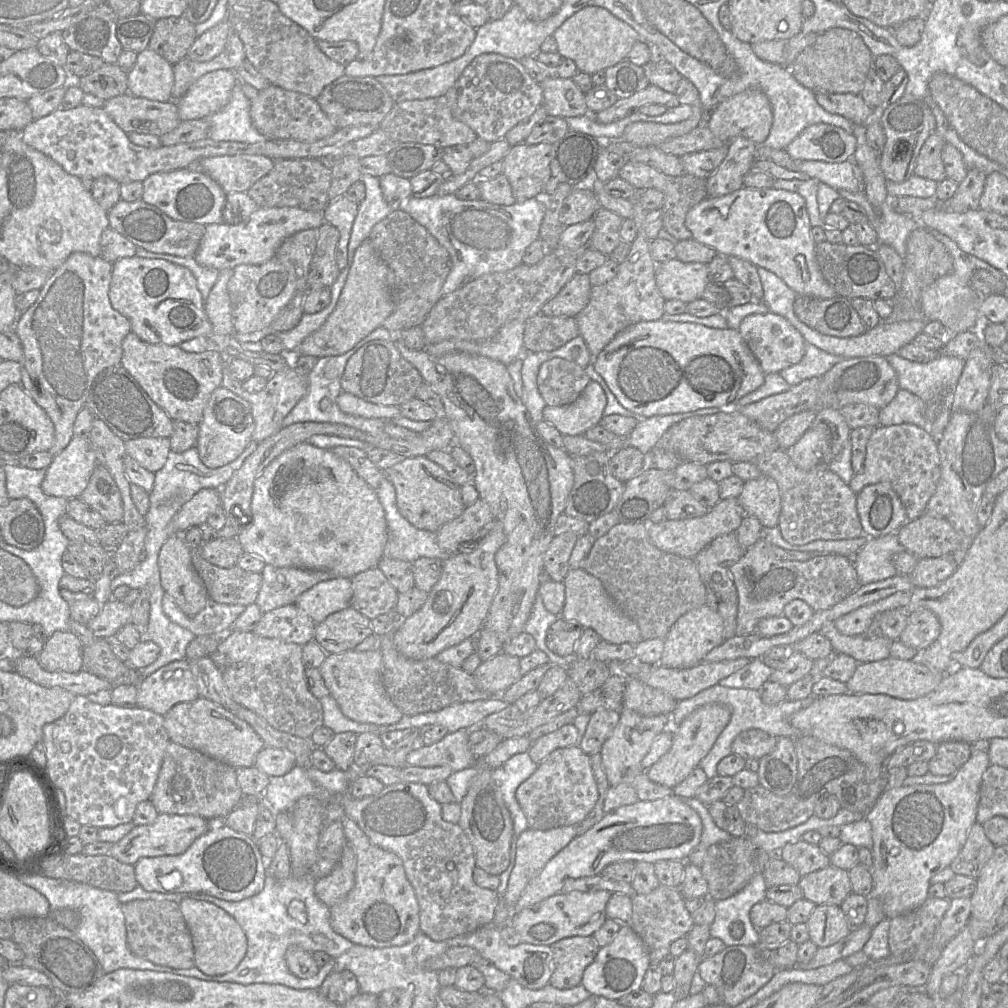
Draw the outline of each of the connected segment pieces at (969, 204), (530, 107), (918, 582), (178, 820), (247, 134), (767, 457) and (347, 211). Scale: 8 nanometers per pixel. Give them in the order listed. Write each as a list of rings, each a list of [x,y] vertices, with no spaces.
[[[969,170],[964,180],[958,185],[955,194],[945,201],[937,201],[936,207],[949,213],[963,213],[977,209],[986,177],[987,174],[983,171]]]
[[[485,53],[476,57],[445,95],[453,115],[472,128],[478,137],[489,143],[504,138],[512,127],[532,115],[542,104],[540,83],[531,78],[519,60],[496,53]]]
[[[950,555],[919,559],[908,575],[915,588],[934,587],[950,577],[958,565]]]
[[[158,814],[151,824],[135,826],[121,840],[113,843],[109,856],[122,863],[135,865],[144,857],[180,855],[209,829],[209,821],[197,815]]]
[[[238,82],[229,103],[218,112],[203,118],[208,120],[208,138],[248,144],[265,141],[266,137],[257,131],[252,122],[250,109],[251,100],[242,92]]]
[[[782,449],[757,456],[753,463],[778,485],[781,512],[777,527],[790,544],[804,545],[815,540],[841,540],[863,535],[856,508],[856,493],[829,469],[802,470]]]
[[[341,195],[330,200],[322,212],[325,222],[335,226],[340,233],[336,248],[336,263],[339,271],[342,271],[347,264],[348,243],[358,207],[358,203]]]

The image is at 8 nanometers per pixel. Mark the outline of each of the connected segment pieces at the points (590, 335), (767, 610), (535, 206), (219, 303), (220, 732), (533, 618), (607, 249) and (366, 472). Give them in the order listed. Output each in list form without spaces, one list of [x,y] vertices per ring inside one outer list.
[[[638,191],[633,198],[633,221],[637,227],[637,236],[630,244],[625,260],[618,265],[618,272],[608,282],[592,287],[590,299],[585,308],[575,317],[579,334],[584,339],[592,359],[596,358],[604,347],[622,330],[630,325],[659,320],[665,314],[665,299],[660,294],[655,280],[656,263],[650,255],[650,241],[644,236],[642,223],[646,210],[638,202]]]
[[[760,537],[737,563],[729,567],[738,594],[736,636],[753,634],[761,619],[782,615],[786,604],[794,599],[805,601],[816,612],[841,602],[859,587],[851,558],[830,554],[806,561],[781,561],[776,559],[772,547]]]
[[[435,194],[426,198],[410,196],[401,202],[400,209],[423,225],[449,252],[452,267],[442,287],[442,296],[446,296],[483,275],[505,272],[521,264],[528,246],[539,238],[545,199],[499,205],[482,199],[461,200],[455,194]]]
[[[233,269],[219,271],[217,280],[204,300],[204,309],[214,333],[234,335],[231,304],[227,291]]]
[[[200,697],[193,702],[183,702],[175,705],[163,716],[163,726],[171,742],[197,750],[233,768],[254,767],[258,753],[265,748],[263,740],[248,723],[206,698]]]
[[[538,593],[523,632],[533,636],[537,649],[548,656],[549,665],[565,665],[567,668],[570,660],[555,654],[546,645],[547,632],[559,617],[561,616],[554,615],[545,608],[541,595]]]
[[[599,207],[593,217],[595,229],[589,246],[609,256],[621,242],[620,227],[623,218],[605,208]]]
[[[338,446],[330,449],[334,454],[347,461],[355,472],[365,480],[374,490],[376,490],[381,481],[386,477],[386,472],[378,468],[368,457],[365,450]]]

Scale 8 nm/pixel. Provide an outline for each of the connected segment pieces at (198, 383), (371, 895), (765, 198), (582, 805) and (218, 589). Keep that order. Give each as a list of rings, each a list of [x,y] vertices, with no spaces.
[[[132,332],[122,342],[121,366],[173,421],[198,425],[211,393],[222,386],[223,356],[216,349],[188,353],[179,346],[148,344]]]
[[[344,814],[343,830],[355,851],[355,884],[347,896],[330,907],[333,930],[354,944],[384,948],[410,942],[420,931],[419,904],[401,858],[371,842],[355,821]]]
[[[771,188],[740,189],[724,196],[706,197],[694,205],[685,216],[685,226],[696,241],[712,247],[717,254],[724,257],[735,256],[757,267],[765,268],[791,288],[797,295],[829,299],[838,296],[834,288],[821,274],[816,258],[816,243],[811,237],[811,223],[805,200],[799,194],[787,190]]]
[[[577,745],[554,750],[517,788],[515,797],[530,829],[549,830],[561,826],[579,825],[598,800],[598,789],[590,755],[585,754]]]
[[[192,548],[191,555],[210,599],[243,606],[256,602],[262,584],[261,573],[243,570],[237,564],[231,568],[218,567],[205,560],[198,548]]]

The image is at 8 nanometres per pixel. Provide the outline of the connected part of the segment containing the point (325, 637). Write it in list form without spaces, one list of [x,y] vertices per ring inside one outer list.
[[[349,606],[318,623],[314,641],[327,654],[337,654],[354,649],[372,634],[371,620]]]

